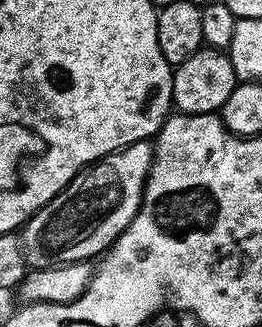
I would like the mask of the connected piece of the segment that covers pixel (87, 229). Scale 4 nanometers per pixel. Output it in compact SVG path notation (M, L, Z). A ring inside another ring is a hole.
M151 142L132 143L78 172L66 185L66 189L62 189L62 193L55 195L28 218L19 232L25 262L34 269L56 267L60 263L85 262L95 258L92 256L96 254L99 256L107 252L112 242L127 229L138 213L144 196L144 182L148 180L148 170L152 167L153 150Z

